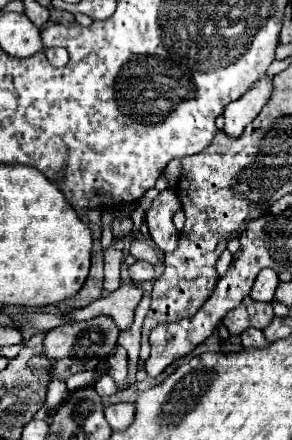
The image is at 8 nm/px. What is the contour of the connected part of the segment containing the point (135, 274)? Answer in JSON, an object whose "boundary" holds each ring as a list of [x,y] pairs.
{"boundary":[[[136,260],[136,262],[128,268],[128,276],[130,276],[130,280],[136,282],[136,284],[142,284],[142,282],[154,280],[154,266],[148,264],[148,262]]]}

